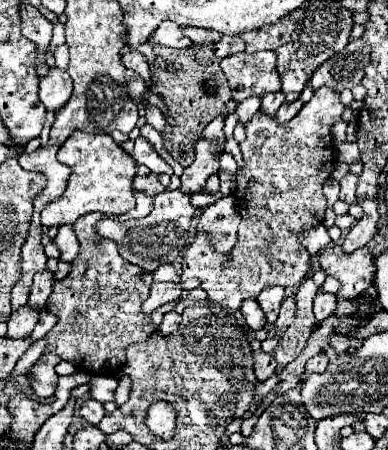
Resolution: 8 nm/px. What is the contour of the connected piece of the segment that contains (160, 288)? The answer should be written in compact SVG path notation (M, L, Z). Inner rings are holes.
M154 282L150 288L150 296L142 304L146 314L152 314L156 308L164 306L166 302L176 302L182 296L182 288L178 284L164 284L164 282Z

